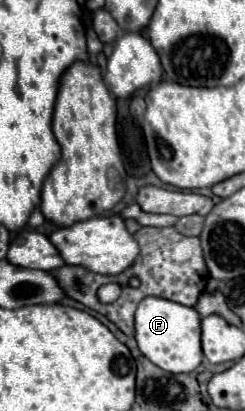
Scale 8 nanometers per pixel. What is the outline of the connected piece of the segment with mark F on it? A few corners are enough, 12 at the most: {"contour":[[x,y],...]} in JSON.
{"contour":[[161,297],[135,311],[139,351],[167,373],[203,359],[199,313]]}

